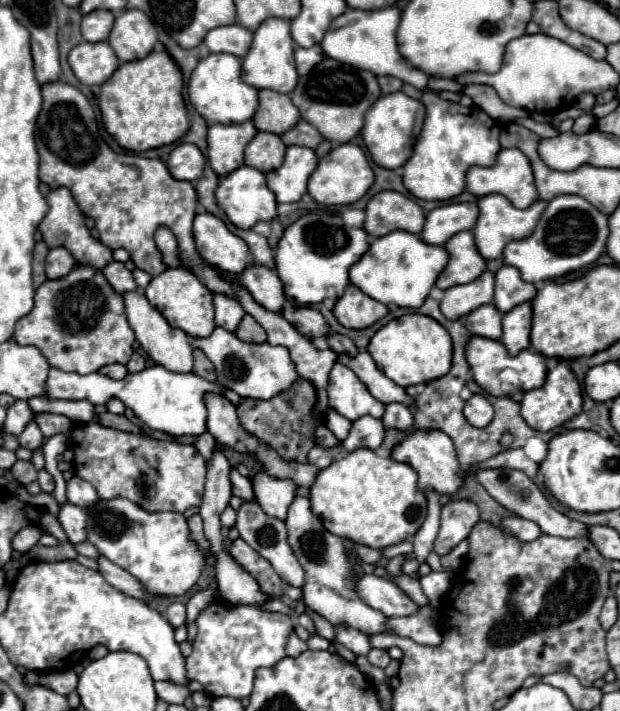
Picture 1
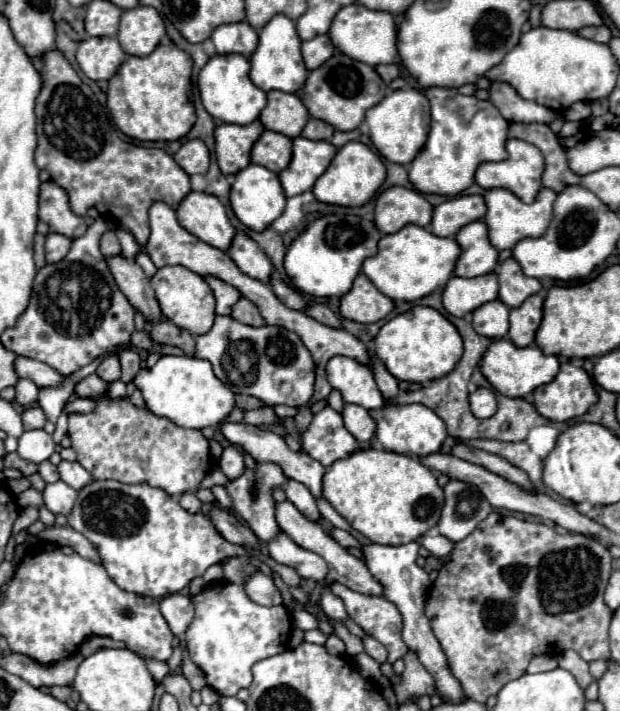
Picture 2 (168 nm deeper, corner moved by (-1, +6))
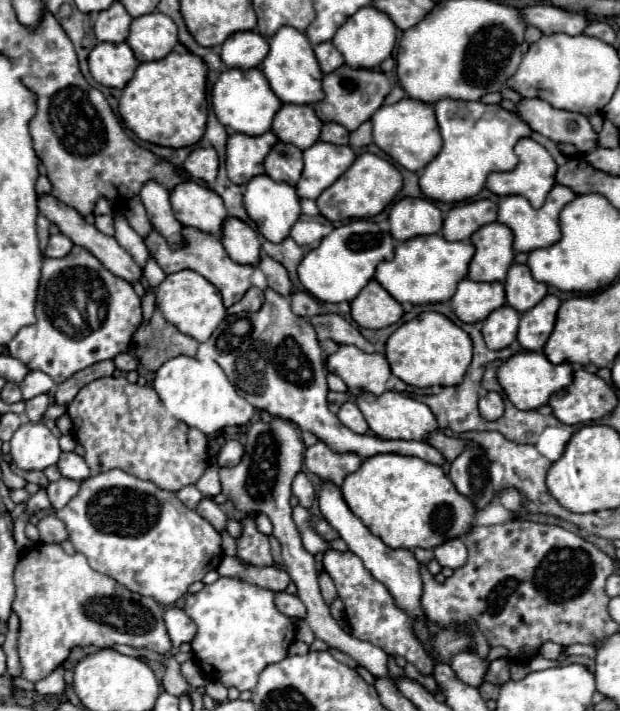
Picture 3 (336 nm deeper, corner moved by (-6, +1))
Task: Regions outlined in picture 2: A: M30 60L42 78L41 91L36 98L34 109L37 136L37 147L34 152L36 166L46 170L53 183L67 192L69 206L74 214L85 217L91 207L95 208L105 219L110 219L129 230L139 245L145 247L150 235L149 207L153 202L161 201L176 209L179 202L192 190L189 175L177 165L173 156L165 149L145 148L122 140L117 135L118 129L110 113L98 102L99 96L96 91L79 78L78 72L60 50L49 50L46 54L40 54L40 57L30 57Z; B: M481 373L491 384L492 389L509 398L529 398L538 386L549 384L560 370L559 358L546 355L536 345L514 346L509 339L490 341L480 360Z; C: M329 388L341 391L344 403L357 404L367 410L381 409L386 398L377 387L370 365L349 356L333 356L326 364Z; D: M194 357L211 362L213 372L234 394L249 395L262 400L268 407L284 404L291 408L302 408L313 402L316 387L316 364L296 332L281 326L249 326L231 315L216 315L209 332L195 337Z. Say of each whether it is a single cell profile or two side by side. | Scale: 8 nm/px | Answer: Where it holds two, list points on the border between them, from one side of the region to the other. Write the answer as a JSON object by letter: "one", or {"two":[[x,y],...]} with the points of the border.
{"A":"one","B":"one","C":"one","D":"one"}

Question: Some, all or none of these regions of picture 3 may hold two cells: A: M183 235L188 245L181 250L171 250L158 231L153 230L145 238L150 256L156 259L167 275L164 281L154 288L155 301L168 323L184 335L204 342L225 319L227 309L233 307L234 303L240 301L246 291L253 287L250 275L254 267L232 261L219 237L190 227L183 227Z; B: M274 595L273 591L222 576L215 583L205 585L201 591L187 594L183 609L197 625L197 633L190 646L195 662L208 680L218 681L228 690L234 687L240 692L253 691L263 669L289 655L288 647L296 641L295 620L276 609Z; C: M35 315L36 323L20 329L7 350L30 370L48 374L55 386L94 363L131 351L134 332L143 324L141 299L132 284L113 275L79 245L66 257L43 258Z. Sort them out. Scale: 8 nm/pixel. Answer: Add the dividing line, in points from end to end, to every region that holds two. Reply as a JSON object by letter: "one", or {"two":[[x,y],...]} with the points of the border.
{"A":{"two":[[167,276],[171,272],[178,270],[195,270],[219,292],[222,304],[226,309]]},"B":"one","C":"one"}

